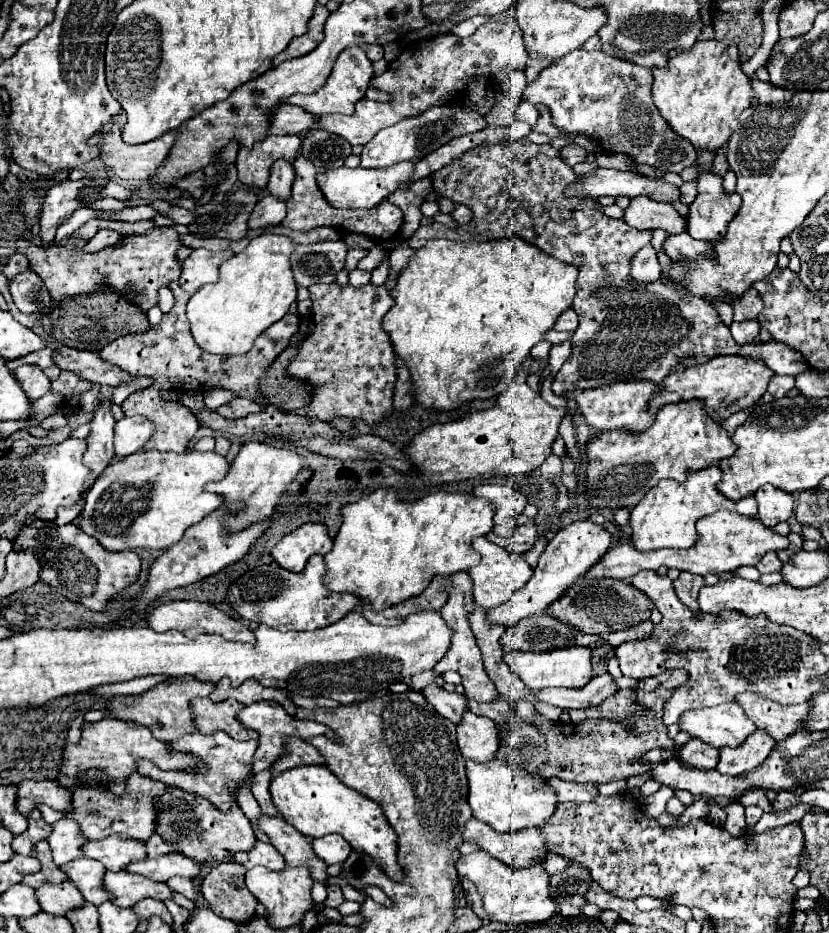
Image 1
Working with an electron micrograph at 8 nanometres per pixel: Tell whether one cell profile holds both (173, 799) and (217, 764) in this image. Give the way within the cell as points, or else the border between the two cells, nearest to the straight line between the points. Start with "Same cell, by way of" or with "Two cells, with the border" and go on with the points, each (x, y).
Two cells, with the border (167, 787), (176, 787), (184, 790), (184, 792), (200, 795), (200, 798), (209, 800), (221, 811), (230, 811), (237, 805)

